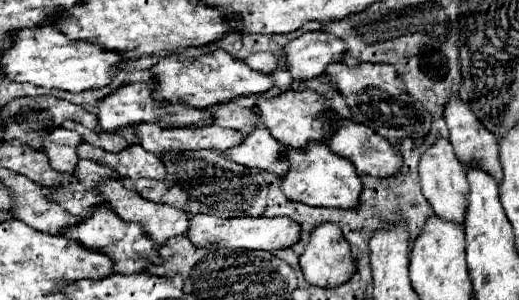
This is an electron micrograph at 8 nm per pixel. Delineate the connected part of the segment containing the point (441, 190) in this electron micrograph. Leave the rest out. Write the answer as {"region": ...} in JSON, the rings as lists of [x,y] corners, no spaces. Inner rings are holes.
{"region":[[[437,139],[437,143],[429,151],[425,151],[419,163],[419,179],[423,195],[433,207],[435,215],[439,215],[445,221],[457,221],[457,225],[463,225],[467,211],[467,193],[469,193],[467,169],[457,161],[453,147],[447,139]]]}

